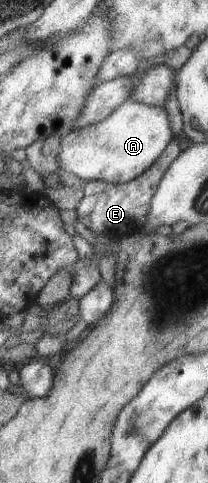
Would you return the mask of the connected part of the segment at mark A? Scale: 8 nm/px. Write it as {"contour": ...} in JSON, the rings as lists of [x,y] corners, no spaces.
{"contour":[[[126,100],[118,104],[104,120],[72,129],[61,138],[60,152],[56,156],[58,169],[85,182],[88,180],[104,180],[108,184],[128,182],[154,164],[173,136],[163,106],[148,106]]]}

